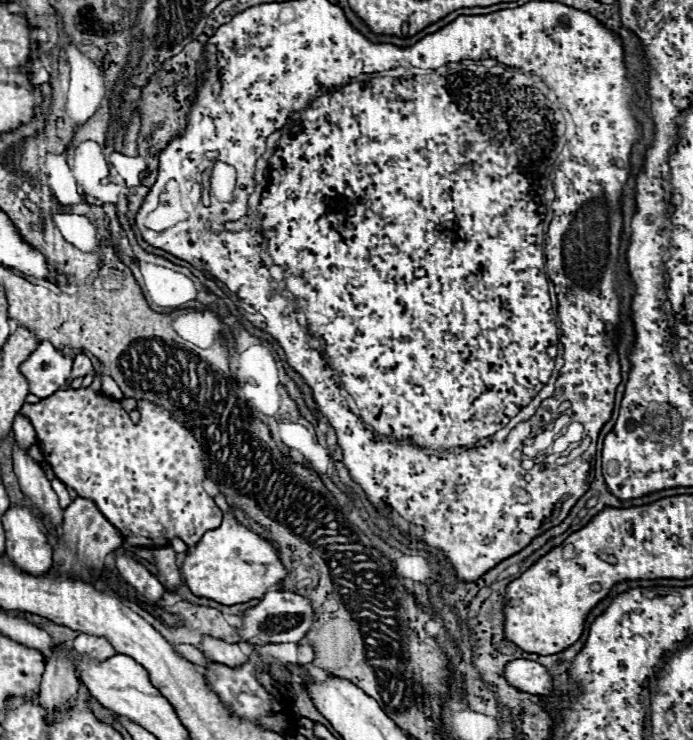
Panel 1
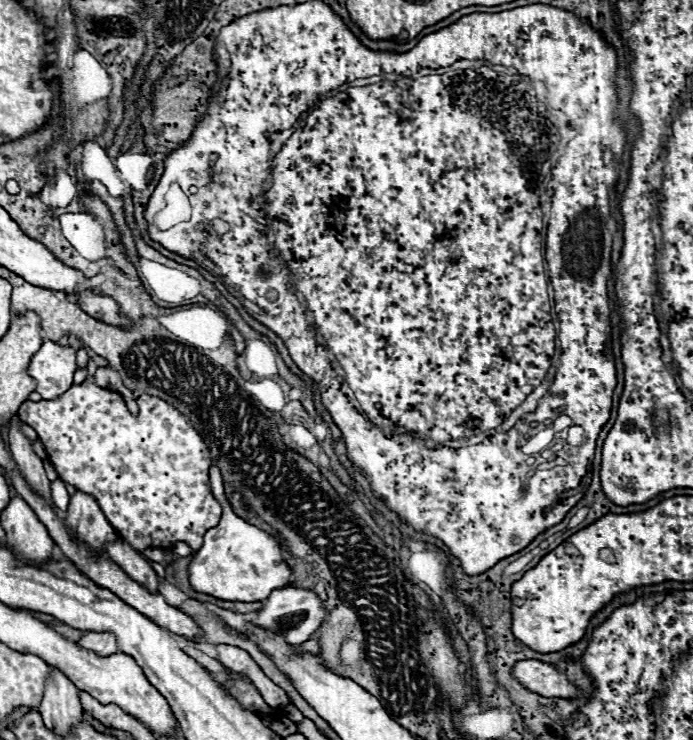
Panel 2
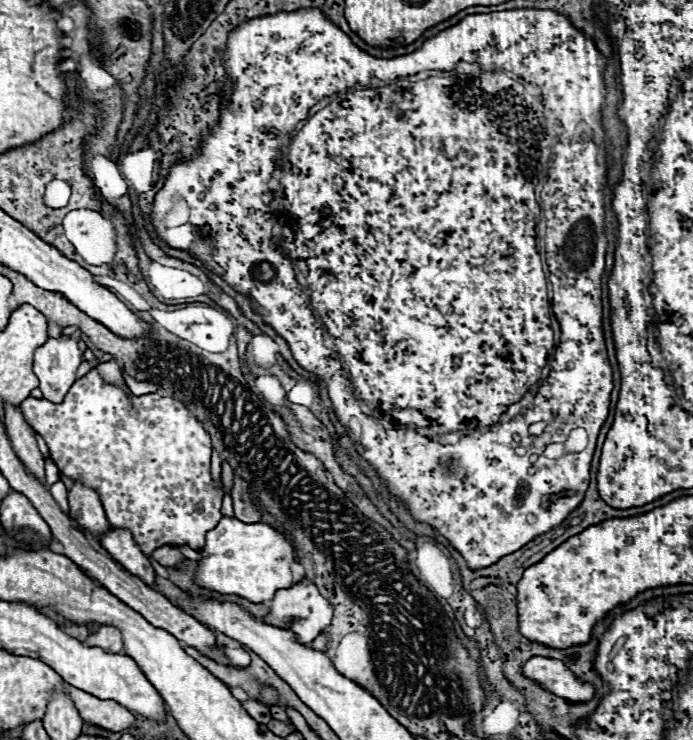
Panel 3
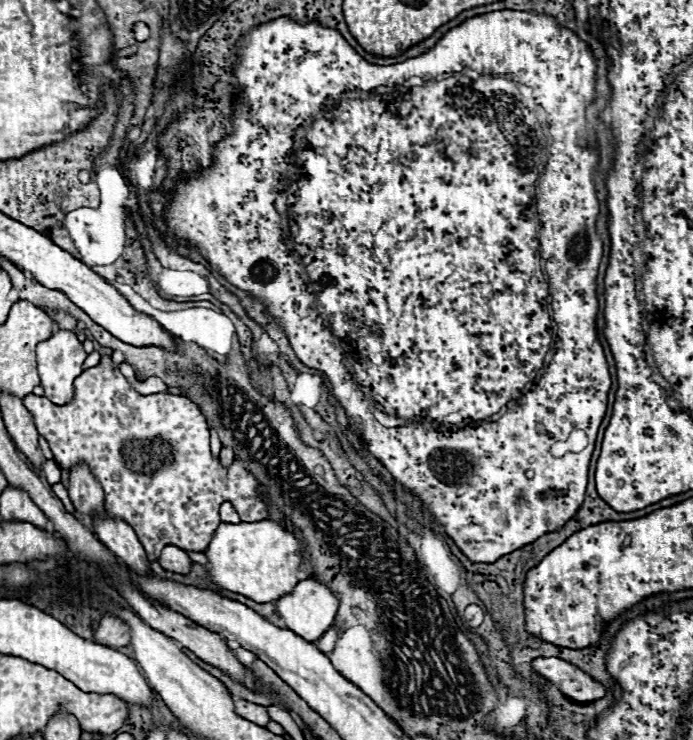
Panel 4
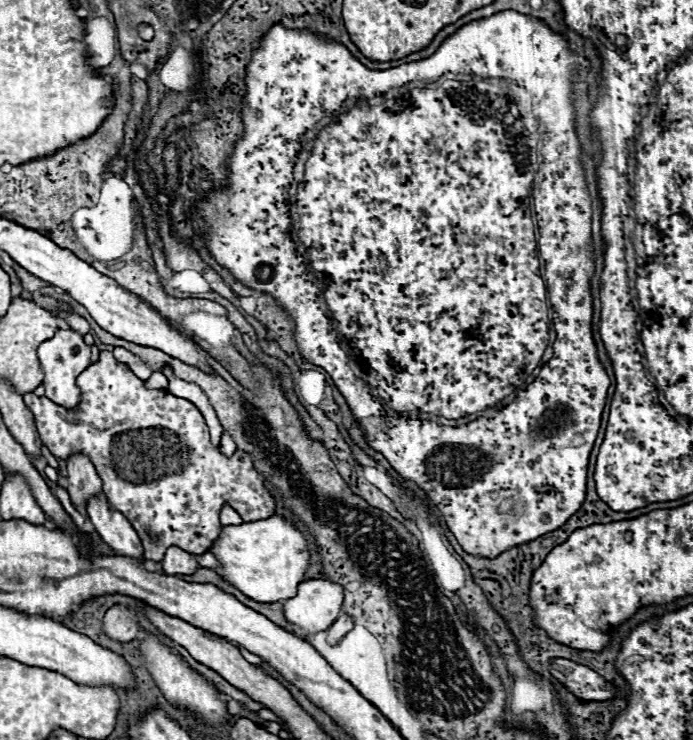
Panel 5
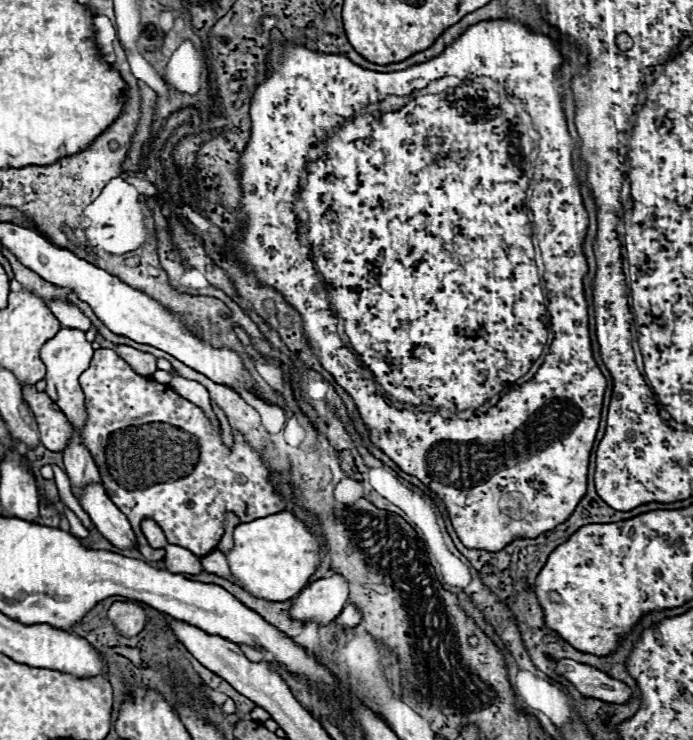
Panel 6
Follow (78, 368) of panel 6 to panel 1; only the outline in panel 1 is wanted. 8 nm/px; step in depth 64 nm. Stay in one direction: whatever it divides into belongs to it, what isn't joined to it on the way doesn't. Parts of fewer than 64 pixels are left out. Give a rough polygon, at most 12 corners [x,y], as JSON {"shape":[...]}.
{"shape":[[50,342],[20,364],[30,394],[48,398],[66,382],[72,358]]}

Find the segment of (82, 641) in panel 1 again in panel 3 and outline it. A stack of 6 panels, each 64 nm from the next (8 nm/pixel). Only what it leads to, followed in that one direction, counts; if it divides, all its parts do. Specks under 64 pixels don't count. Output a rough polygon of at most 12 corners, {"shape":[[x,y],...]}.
{"shape":[[100,626],[84,640],[104,652],[122,652],[118,628]]}

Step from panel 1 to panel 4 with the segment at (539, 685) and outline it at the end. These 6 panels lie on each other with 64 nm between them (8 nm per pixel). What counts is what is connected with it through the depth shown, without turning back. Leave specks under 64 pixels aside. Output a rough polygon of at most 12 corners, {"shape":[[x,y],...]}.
{"shape":[[534,658],[532,672],[576,702],[604,696],[604,686],[560,658]]}

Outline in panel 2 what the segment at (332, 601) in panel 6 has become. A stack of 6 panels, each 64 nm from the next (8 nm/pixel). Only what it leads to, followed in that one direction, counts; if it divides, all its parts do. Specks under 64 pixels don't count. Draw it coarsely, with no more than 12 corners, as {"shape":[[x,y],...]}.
{"shape":[[276,588],[252,626],[310,640],[326,610],[310,590]]}

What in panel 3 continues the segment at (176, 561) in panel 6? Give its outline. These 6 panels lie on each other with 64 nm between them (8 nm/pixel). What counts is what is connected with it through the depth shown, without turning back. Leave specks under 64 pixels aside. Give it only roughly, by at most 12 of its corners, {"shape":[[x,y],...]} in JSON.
{"shape":[[174,546],[154,550],[162,566],[176,566],[184,556]]}

